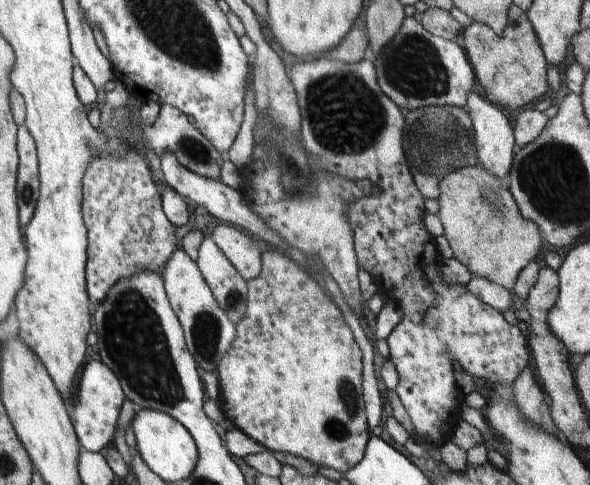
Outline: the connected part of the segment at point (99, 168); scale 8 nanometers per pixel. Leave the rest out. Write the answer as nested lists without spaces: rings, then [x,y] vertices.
[[[137,148],[127,150],[123,158],[103,154],[89,162],[81,188],[81,216],[89,240],[85,288],[93,308],[103,304],[105,294],[115,282],[129,278],[139,270],[161,274],[163,266],[177,250],[175,228],[163,214],[161,196],[155,186],[147,160]]]

